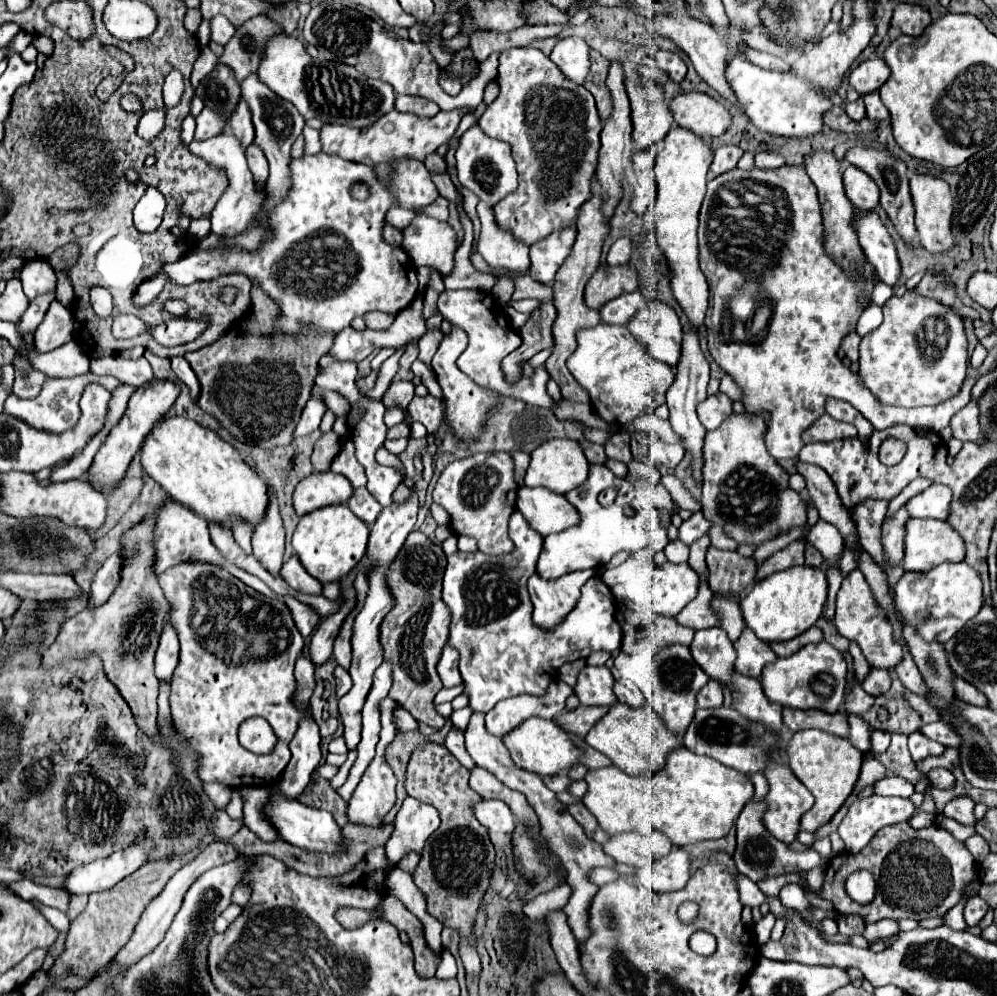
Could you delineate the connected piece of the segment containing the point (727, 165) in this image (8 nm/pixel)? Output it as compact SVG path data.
M721 146L715 150L715 156L713 156L713 162L711 162L711 170L719 176L723 172L729 172L737 166L739 158L743 156L743 150L737 148L737 146Z

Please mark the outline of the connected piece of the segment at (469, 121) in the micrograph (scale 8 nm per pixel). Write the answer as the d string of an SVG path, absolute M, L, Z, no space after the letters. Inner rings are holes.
M468 113L466 114L460 121L460 124L452 138L452 141L458 141L458 139L461 137L461 135L469 129L471 126L473 126L477 122L477 118L474 113Z

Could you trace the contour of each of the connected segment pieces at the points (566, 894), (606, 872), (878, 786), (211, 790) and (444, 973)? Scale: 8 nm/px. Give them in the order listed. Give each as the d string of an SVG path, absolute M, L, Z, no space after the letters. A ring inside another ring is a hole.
M561 884L561 886L553 888L551 892L539 894L537 898L529 900L529 902L525 904L525 912L527 912L531 918L543 918L547 912L557 910L557 908L563 908L569 898L571 898L571 886Z
M593 868L593 870L589 872L589 880L591 880L593 884L597 884L597 886L607 884L609 880L615 880L617 876L619 876L619 874L613 872L611 868Z
M889 776L873 784L873 792L879 796L903 796L909 798L913 794L913 784L909 784L905 778Z
M205 784L205 792L211 796L211 800L217 804L217 808L225 808L229 798L231 798L231 790L227 784Z
M443 947L441 962L436 970L436 975L438 979L451 979L457 976L457 962L453 958L453 954Z

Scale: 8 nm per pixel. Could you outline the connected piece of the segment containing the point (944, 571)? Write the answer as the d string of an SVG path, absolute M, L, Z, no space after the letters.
M965 562L941 564L929 572L905 572L895 584L895 606L923 640L945 644L981 610L981 578Z

